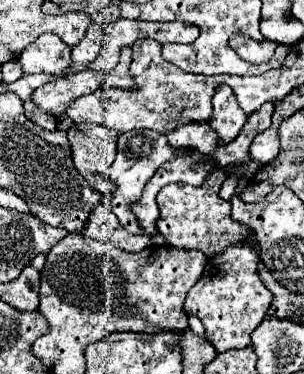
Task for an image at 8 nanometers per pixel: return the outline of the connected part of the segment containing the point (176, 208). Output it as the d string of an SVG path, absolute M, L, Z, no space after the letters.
M218 167L208 175L208 179L202 187L192 187L186 183L172 183L172 185L166 185L164 189L160 189L160 193L158 193L158 209L160 209L158 231L166 237L166 241L172 247L198 249L206 257L216 257L228 245L238 245L242 241L248 241L248 243L252 243L256 253L260 251L258 243L254 243L252 237L248 237L250 229L236 223L230 217L232 205L228 201L220 199L218 191L220 191L220 185L224 183L224 179L226 179L226 173Z

